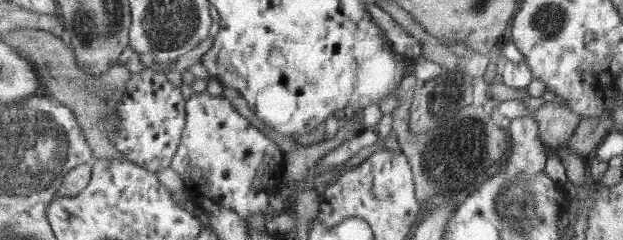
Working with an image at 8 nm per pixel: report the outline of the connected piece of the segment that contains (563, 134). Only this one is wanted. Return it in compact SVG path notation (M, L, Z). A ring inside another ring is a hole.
M546 102L535 111L541 138L549 148L565 143L578 129L583 115L557 102Z

